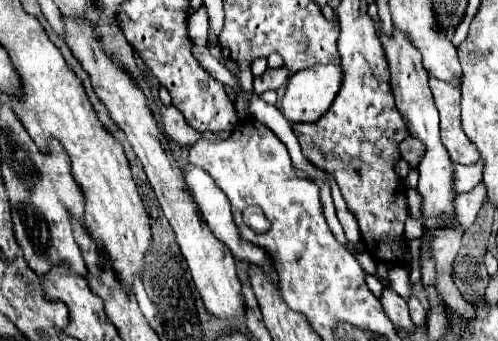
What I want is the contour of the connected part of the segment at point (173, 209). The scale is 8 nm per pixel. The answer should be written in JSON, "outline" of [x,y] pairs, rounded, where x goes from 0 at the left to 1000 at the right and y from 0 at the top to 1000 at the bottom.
{"outline":[[[131,59],[131,94],[135,94],[135,129],[147,147],[147,164],[159,176],[159,188],[171,199],[171,211],[183,223],[183,246],[199,293],[215,311],[227,358],[251,387],[255,411],[267,428],[271,457],[287,475],[287,499],[299,522],[303,551],[311,557],[311,575],[327,610],[331,639],[339,645],[355,710],[363,721],[363,745],[376,762],[376,780],[384,792],[388,827],[408,874],[408,891],[416,915],[444,938],[476,938],[480,921],[492,921],[492,874],[484,856],[484,827],[472,798],[472,757],[444,716],[416,669],[416,657],[404,645],[404,628],[396,622],[396,604],[388,604],[388,587],[380,587],[380,569],[371,563],[371,534],[359,499],[355,469],[343,452],[343,434],[327,399],[327,387],[315,370],[315,352],[307,346],[303,323],[295,317],[295,293],[283,276],[283,264],[271,252],[271,240],[251,217],[247,199],[227,194],[227,182],[211,164],[203,135],[191,123],[187,94],[171,82],[171,70],[151,70],[151,59]]]}

